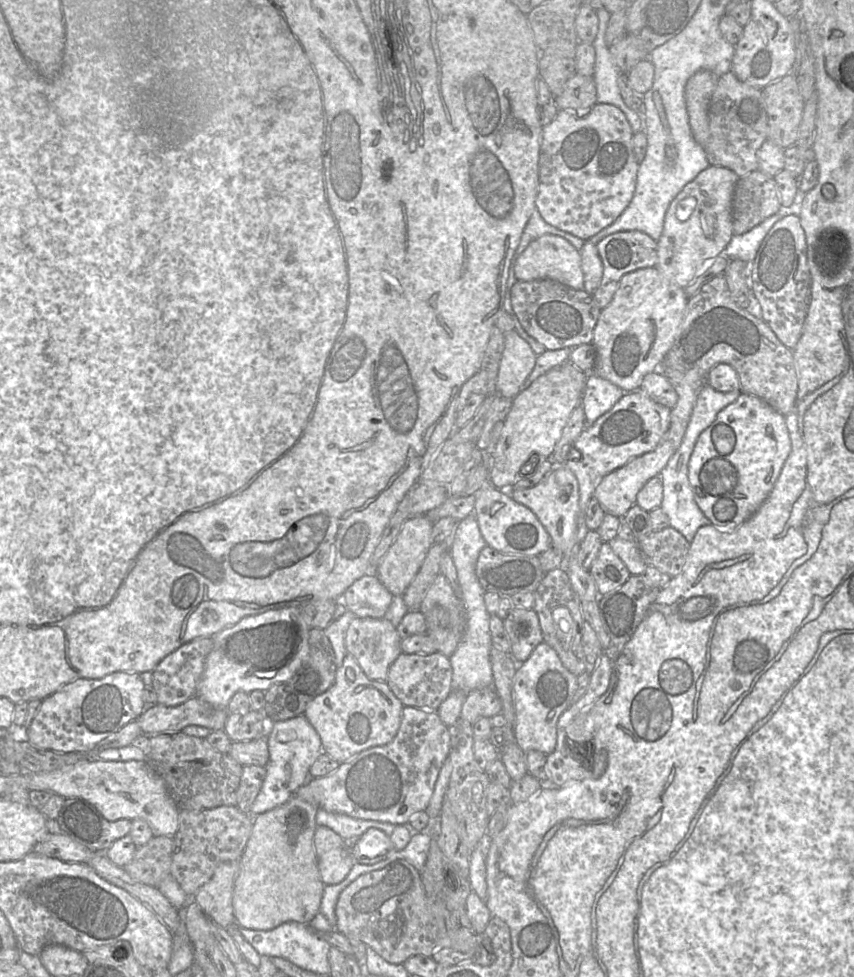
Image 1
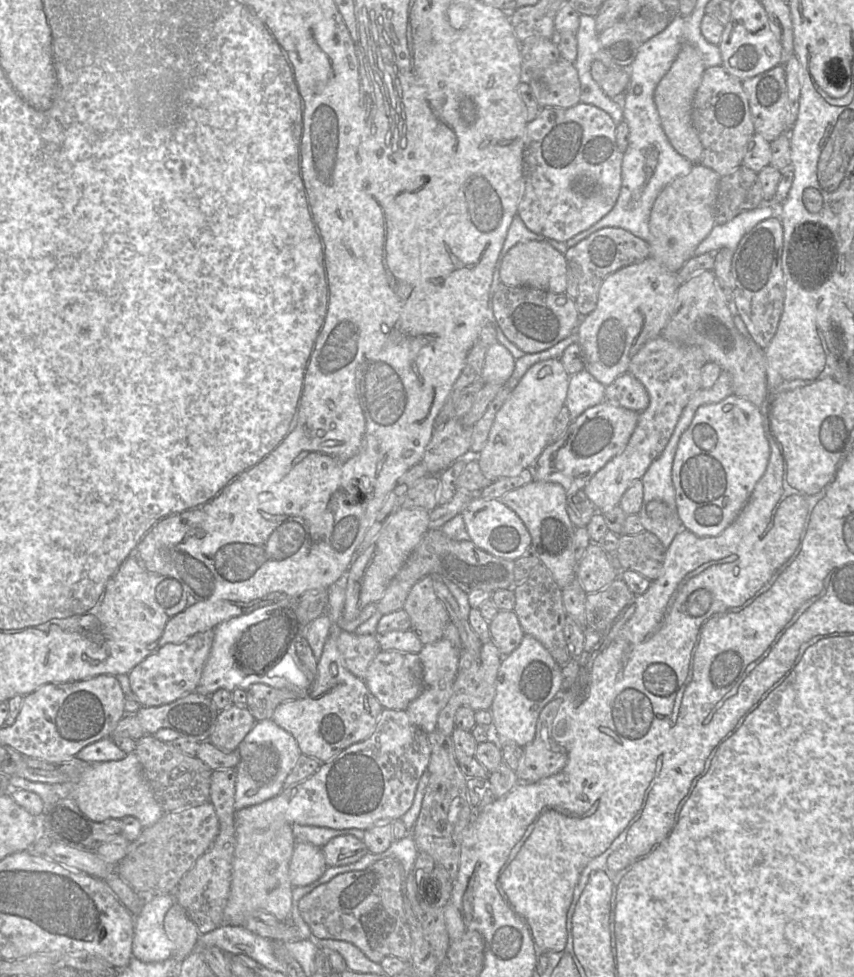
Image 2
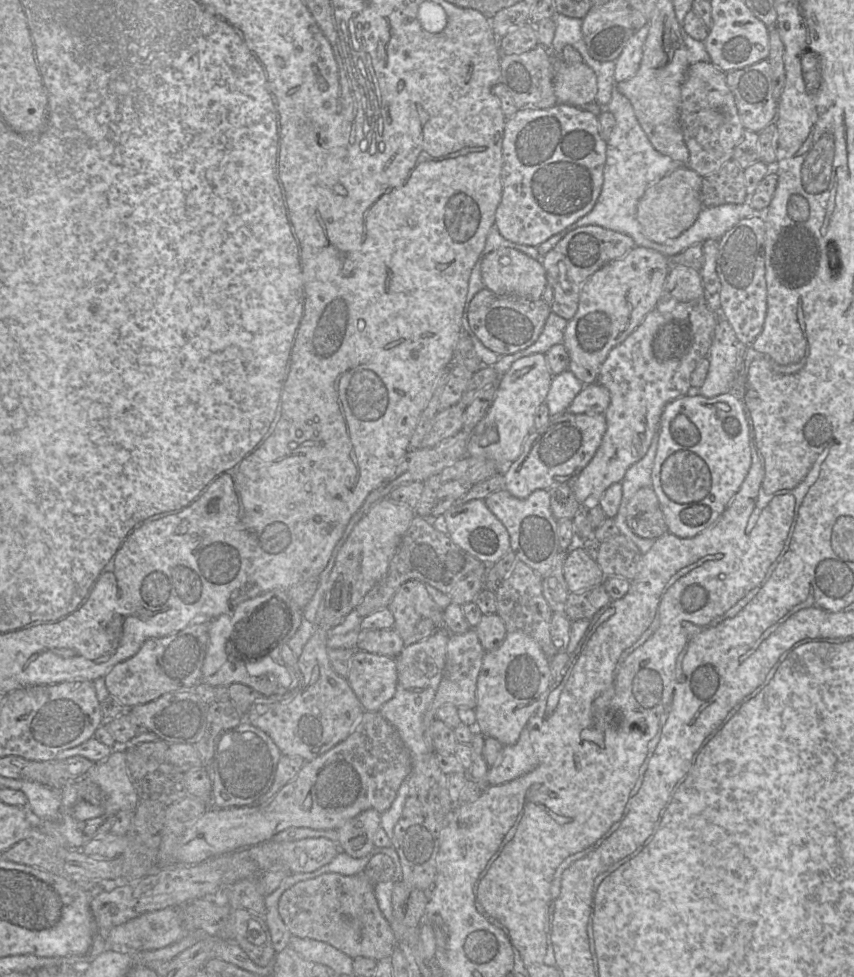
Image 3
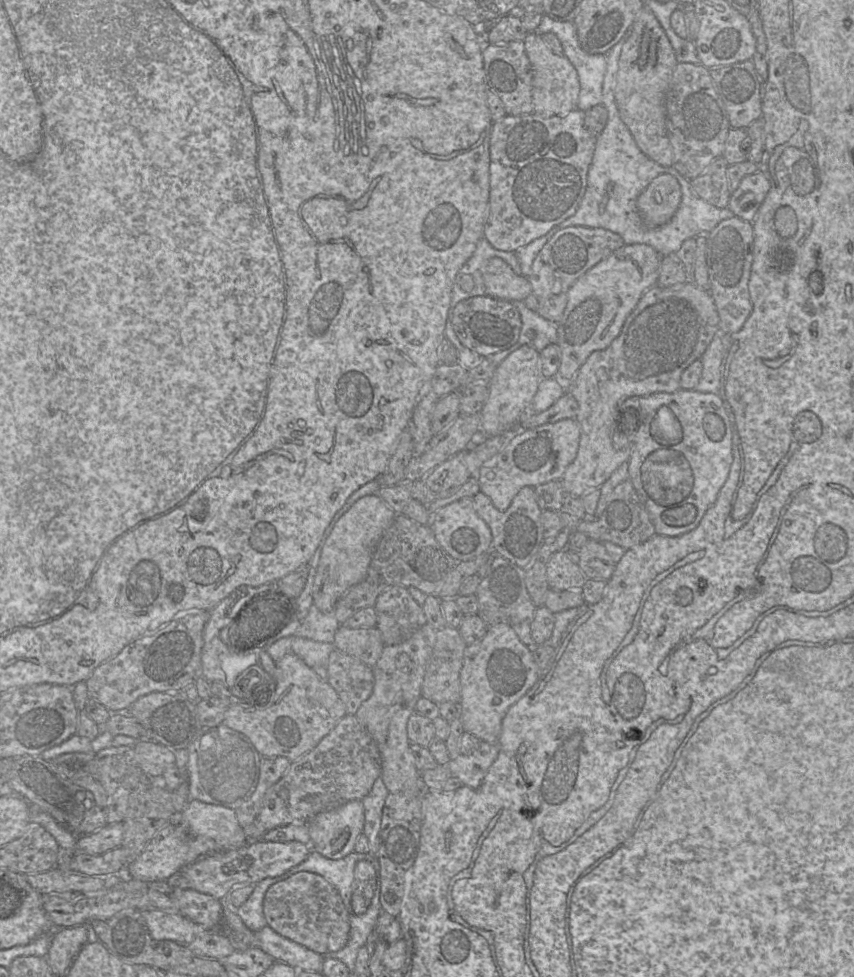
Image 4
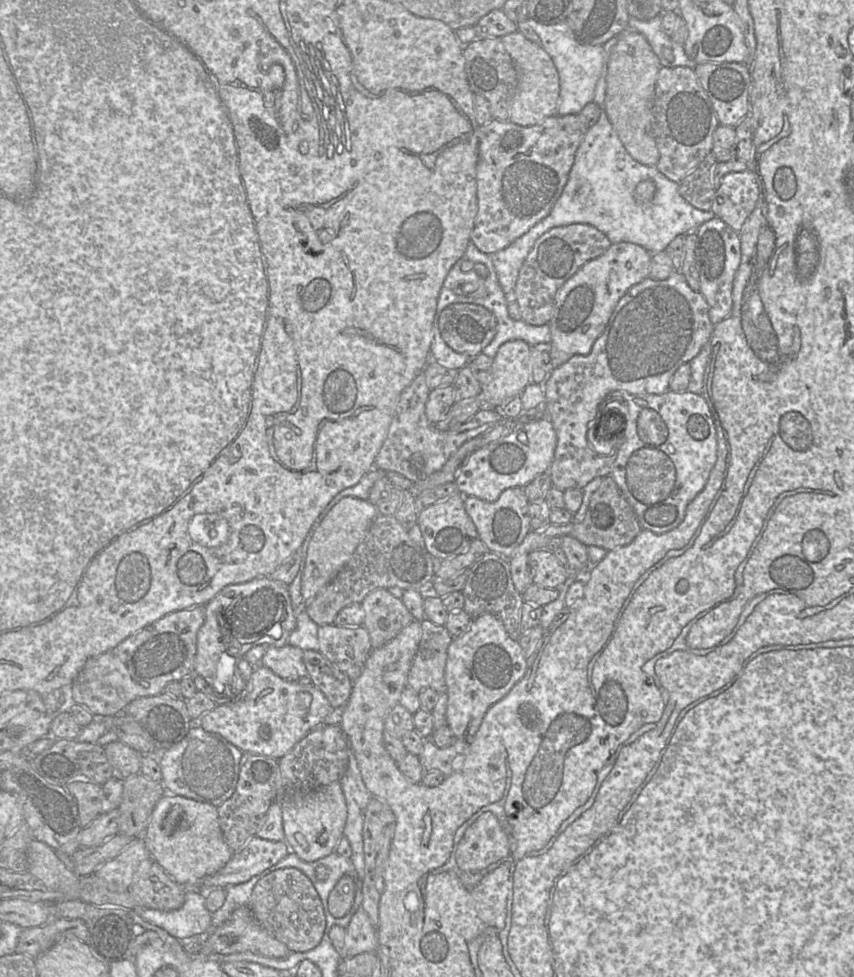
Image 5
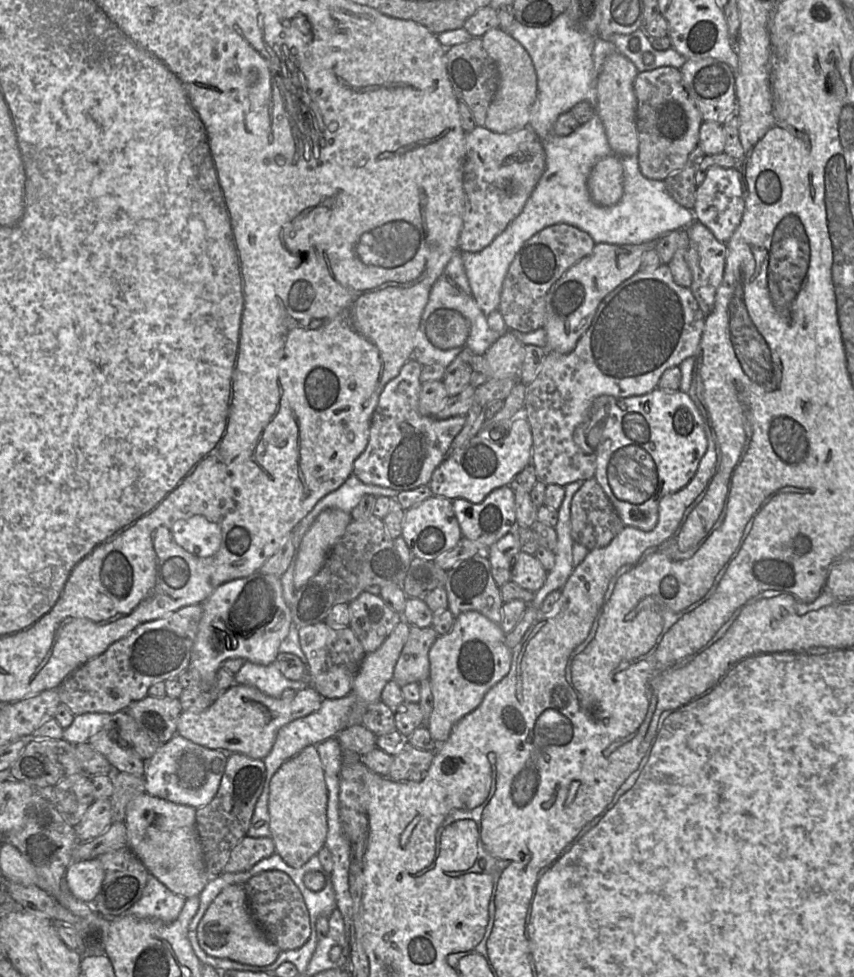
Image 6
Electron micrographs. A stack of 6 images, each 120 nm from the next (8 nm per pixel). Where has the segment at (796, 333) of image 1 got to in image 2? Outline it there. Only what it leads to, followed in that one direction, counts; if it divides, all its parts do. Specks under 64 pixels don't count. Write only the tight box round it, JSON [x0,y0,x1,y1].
[731,218,785,347]

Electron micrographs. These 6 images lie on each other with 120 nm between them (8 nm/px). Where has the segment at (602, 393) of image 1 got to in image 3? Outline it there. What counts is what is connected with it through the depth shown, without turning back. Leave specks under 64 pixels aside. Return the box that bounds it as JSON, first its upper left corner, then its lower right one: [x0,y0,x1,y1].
[545,370,585,415]

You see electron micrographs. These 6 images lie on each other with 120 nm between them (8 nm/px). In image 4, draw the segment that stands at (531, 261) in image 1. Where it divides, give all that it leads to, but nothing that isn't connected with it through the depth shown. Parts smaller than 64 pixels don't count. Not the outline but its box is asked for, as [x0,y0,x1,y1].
[484,258,532,301]

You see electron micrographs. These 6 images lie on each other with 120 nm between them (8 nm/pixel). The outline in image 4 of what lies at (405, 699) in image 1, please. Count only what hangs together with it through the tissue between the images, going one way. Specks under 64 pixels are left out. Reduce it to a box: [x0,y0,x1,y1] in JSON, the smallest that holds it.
[325,650,372,715]

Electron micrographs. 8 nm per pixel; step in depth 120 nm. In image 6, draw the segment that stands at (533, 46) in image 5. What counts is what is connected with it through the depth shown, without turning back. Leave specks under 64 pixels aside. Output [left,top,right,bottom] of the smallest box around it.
[481,28,538,134]

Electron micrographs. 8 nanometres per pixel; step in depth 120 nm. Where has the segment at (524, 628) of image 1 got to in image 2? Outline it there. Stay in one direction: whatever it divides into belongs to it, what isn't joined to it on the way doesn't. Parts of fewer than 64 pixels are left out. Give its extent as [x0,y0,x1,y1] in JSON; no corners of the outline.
[489,610,526,656]

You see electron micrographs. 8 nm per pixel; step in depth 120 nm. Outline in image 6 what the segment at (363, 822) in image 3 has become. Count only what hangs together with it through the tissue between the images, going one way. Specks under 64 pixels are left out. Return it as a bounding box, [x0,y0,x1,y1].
[268,745,328,868]

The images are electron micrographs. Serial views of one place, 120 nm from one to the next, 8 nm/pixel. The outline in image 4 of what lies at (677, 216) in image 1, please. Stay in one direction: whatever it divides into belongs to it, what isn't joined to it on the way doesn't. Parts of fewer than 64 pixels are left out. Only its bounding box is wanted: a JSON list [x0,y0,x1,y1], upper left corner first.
[637,175,682,227]

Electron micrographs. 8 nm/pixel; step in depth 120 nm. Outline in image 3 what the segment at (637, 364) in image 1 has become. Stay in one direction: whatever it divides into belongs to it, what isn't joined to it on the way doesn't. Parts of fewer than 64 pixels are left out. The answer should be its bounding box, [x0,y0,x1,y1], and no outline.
[562,246,670,383]

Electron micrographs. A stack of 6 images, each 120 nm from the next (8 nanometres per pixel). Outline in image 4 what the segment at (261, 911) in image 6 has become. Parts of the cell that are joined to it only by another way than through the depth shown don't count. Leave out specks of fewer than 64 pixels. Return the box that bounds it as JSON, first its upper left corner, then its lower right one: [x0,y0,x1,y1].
[263,872,350,955]

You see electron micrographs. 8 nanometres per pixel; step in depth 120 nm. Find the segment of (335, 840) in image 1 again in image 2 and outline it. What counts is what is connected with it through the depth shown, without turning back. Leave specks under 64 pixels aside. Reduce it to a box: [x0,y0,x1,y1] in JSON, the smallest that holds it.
[289,843,327,886]

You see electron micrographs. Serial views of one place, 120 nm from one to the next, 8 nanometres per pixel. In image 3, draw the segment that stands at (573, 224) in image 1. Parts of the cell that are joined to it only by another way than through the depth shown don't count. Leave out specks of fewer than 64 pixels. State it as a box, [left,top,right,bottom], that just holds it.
[494,104,606,246]

